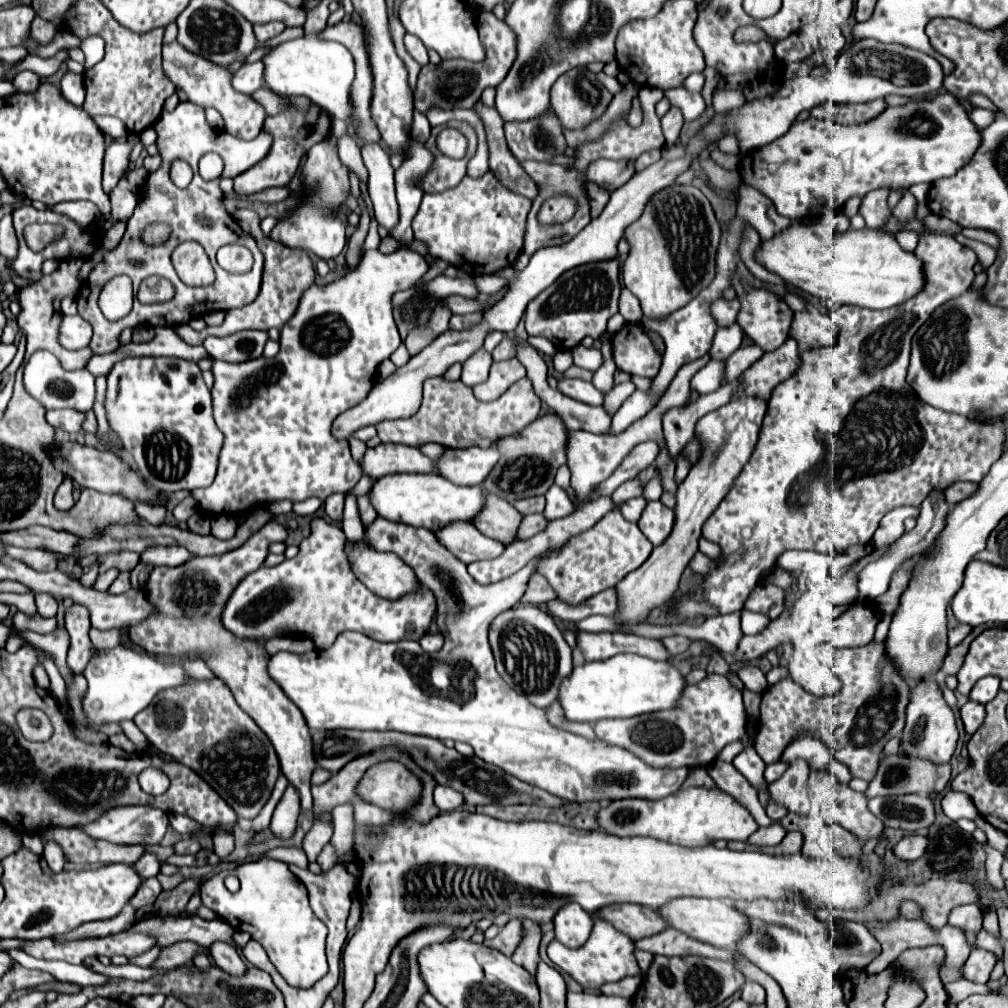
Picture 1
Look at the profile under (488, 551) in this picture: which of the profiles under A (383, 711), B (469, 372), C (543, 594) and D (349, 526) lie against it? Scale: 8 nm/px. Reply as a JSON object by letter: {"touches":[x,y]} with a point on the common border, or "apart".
{"A":{"touches":[449,550]},"B":"apart","C":"apart","D":"apart"}

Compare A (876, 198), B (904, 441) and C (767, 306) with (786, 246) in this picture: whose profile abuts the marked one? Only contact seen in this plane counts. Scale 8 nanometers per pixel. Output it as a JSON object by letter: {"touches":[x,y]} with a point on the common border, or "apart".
{"A":{"touches":[874,228]},"B":{"touches":[908,299]},"C":"apart"}

